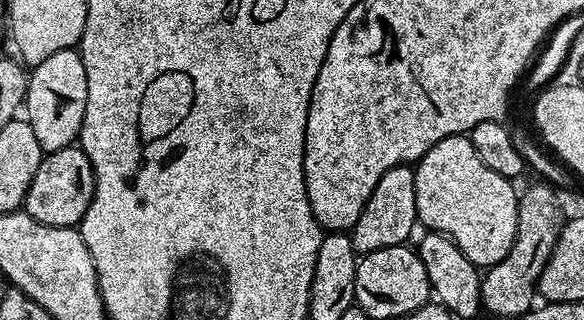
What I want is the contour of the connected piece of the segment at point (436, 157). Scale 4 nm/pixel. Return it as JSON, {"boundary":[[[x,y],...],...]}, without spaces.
{"boundary":[[[458,134],[433,144],[429,152],[414,167],[415,187],[417,188],[417,219],[427,225],[428,231],[449,236],[465,252],[469,261],[480,268],[495,266],[513,248],[517,236],[517,216],[519,215],[519,194],[514,190],[512,179],[493,172],[477,156],[470,137]]]}

